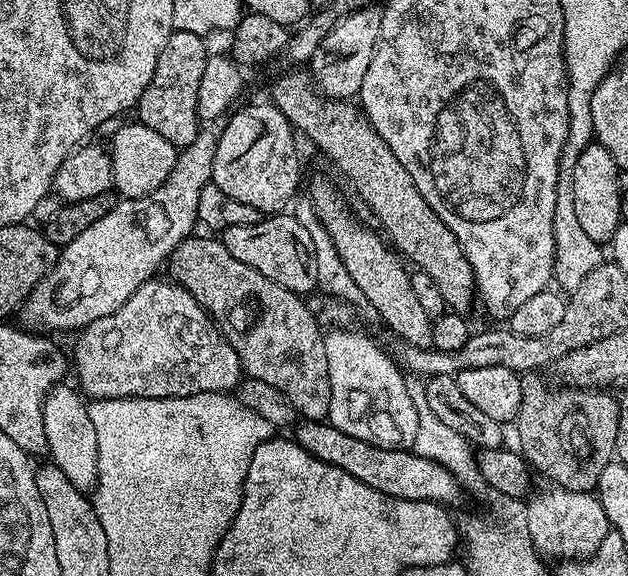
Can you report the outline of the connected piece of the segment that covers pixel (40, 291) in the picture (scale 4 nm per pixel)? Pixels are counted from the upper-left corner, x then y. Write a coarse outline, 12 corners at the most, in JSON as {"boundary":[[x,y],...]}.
{"boundary":[[222,123],[121,198],[25,297],[29,332],[111,316],[198,225]]}

